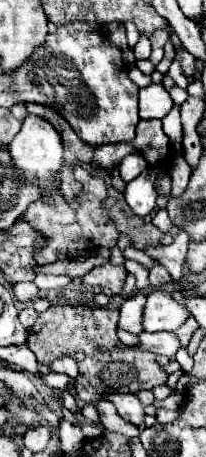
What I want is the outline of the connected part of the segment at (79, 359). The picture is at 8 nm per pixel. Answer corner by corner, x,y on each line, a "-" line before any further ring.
50,306
40,314
38,322
28,330
28,348
36,354
38,362
50,364
56,358
70,356
78,364
78,376
74,382
78,398
86,404
98,402
102,394
152,390
168,382
168,374
156,362
154,354
142,350
124,350
116,336
118,312
108,308
88,308
88,306

